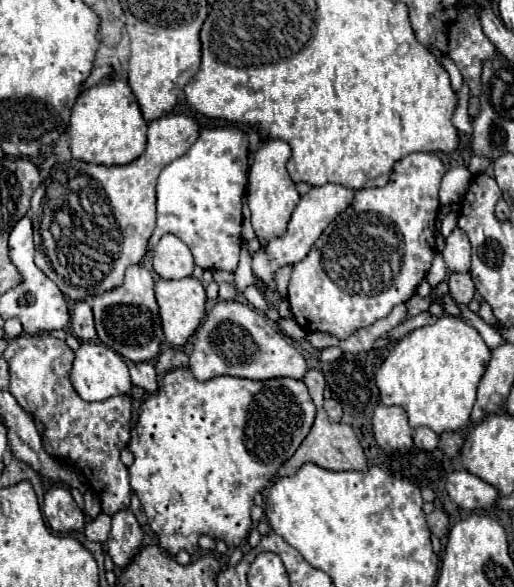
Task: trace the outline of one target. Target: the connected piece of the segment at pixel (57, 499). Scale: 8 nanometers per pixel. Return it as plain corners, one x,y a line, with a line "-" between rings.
54,485
44,497
44,517
48,525
58,533
80,531
86,525
86,515
80,511
70,491
62,485

